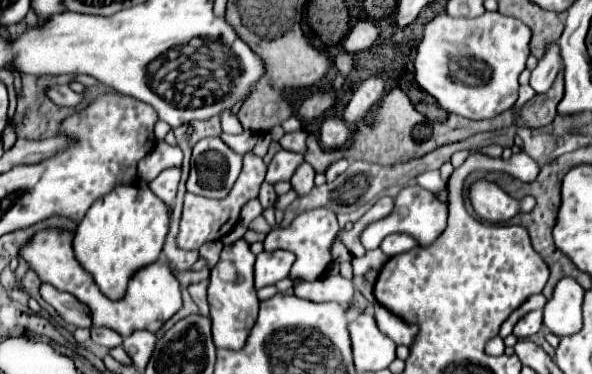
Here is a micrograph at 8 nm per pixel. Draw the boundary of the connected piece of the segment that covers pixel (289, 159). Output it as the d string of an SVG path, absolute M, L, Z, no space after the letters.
M280 149L272 163L268 165L268 173L266 173L266 181L268 183L276 183L276 181L288 181L296 167L304 161L304 157L300 153L294 153L294 151L286 151L286 149Z

